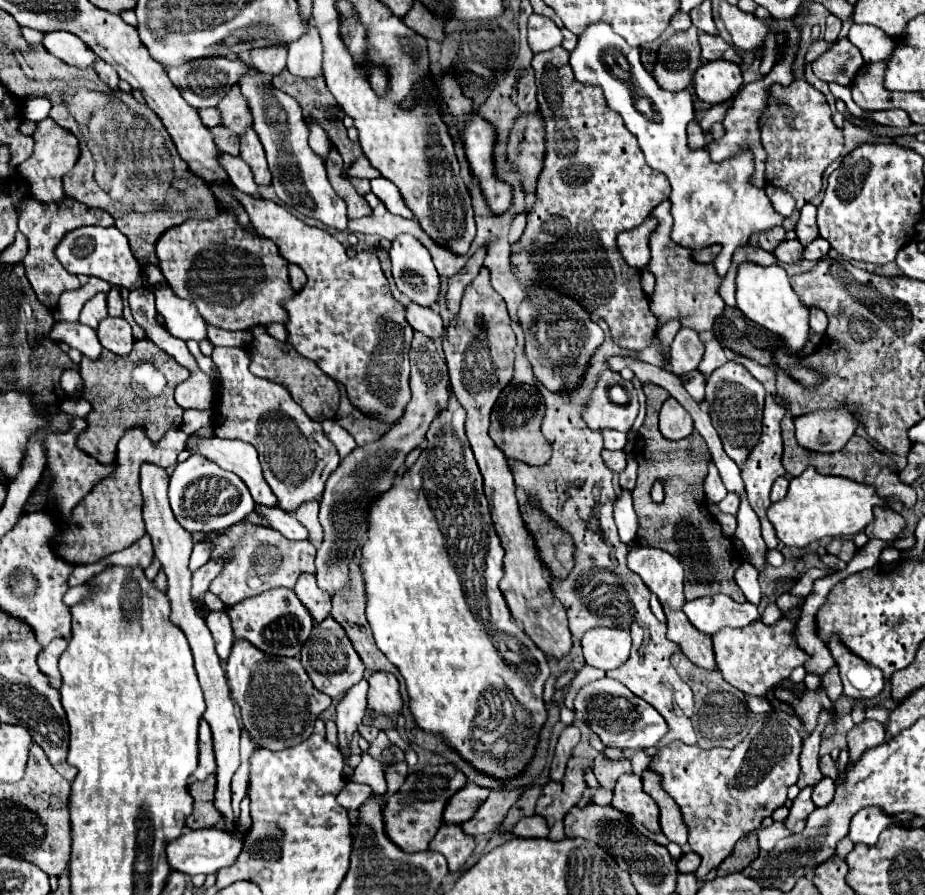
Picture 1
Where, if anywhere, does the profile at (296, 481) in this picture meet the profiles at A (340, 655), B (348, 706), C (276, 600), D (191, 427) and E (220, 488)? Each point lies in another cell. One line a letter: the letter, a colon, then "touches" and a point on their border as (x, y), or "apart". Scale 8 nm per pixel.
A: apart
B: apart
C: apart
D: touches (213, 415)
E: apart

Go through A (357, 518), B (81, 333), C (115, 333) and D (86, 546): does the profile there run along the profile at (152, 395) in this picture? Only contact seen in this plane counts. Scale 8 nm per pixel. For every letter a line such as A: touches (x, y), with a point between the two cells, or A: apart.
A: apart
B: touches (93, 359)
C: touches (121, 354)
D: touches (146, 433)

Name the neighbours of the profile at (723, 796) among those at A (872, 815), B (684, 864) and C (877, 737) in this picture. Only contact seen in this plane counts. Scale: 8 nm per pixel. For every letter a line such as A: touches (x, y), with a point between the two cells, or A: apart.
A: apart
B: touches (698, 855)
C: apart

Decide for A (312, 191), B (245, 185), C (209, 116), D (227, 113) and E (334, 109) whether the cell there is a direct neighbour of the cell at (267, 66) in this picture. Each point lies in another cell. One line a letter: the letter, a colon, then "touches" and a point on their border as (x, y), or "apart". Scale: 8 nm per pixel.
A: touches (258, 69)
B: apart
C: apart
D: apart
E: touches (279, 72)

